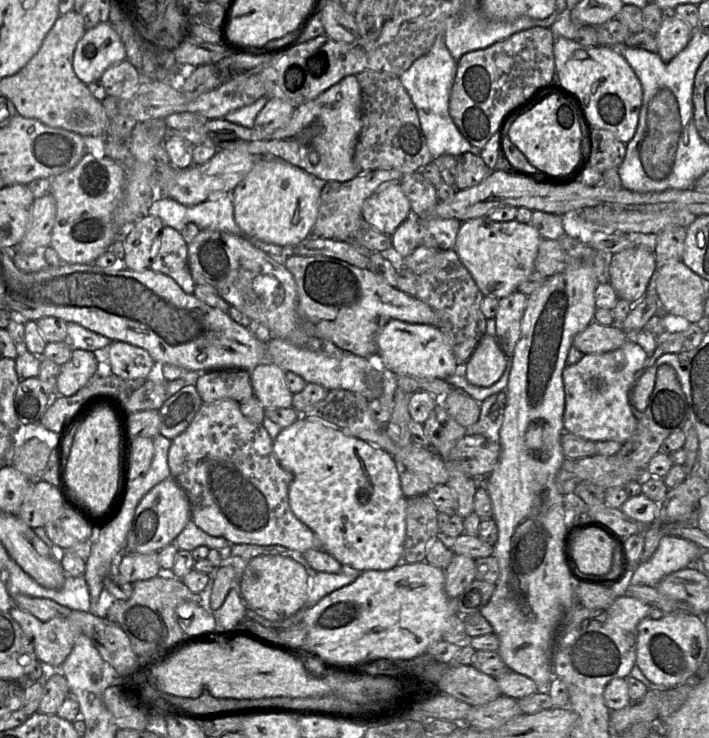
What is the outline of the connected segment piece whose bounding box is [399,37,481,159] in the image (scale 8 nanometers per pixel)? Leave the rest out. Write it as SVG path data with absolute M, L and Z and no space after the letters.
M438 37L431 49L419 57L399 77L416 107L420 125L425 135L428 149L433 159L449 154L457 157L470 152L480 156L481 149L472 146L461 134L449 114L449 101L457 71L457 61L451 56L443 37Z

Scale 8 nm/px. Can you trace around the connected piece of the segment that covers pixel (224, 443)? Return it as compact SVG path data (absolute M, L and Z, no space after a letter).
M222 399L213 403L203 403L189 427L171 441L168 452L168 466L171 477L186 493L191 504L191 520L205 533L214 537L223 537L233 544L248 545L280 545L290 550L304 553L311 549L322 549L322 545L316 534L303 524L292 512L288 491L292 481L292 475L284 470L273 453L273 440L270 438L263 424L257 424L245 418L240 411L240 404L232 399Z

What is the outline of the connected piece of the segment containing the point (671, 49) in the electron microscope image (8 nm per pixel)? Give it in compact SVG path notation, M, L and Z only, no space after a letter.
M673 12L664 13L657 33L657 54L665 62L673 59L689 43L693 29Z

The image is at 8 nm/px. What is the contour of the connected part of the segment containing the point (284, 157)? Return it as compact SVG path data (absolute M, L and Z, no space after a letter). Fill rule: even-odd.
M356 75L344 77L326 91L322 92L315 99L310 100L296 107L293 111L289 123L276 131L261 131L258 128L245 128L240 125L230 123L225 119L207 120L200 126L195 126L187 130L168 130L168 136L178 136L194 146L207 145L217 150L237 150L247 152L254 156L265 156L265 158L275 158L299 167L308 174L317 178L318 181L338 181L345 182L357 176L358 172L354 164L353 155L362 128L361 110L361 89ZM317 152L319 161L311 163L310 154Z

